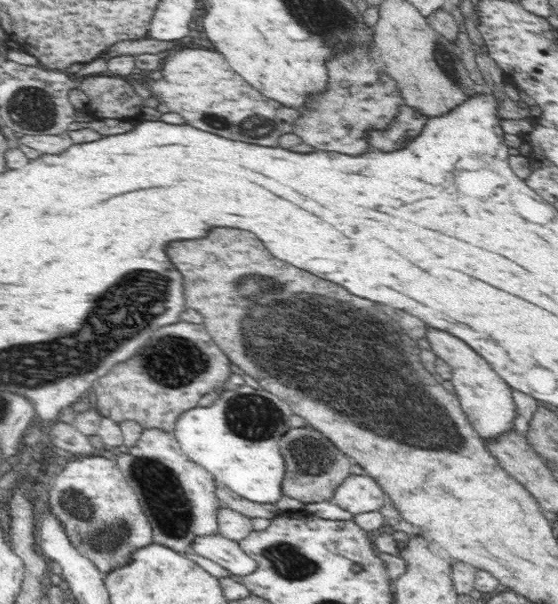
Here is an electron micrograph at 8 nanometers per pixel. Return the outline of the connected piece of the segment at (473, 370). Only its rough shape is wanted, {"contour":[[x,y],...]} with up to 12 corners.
{"contour":[[428,329],[483,440],[514,430],[512,389],[464,341]]}

